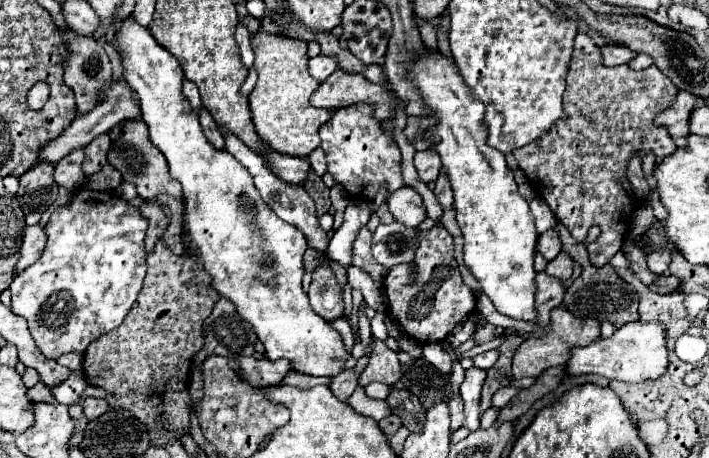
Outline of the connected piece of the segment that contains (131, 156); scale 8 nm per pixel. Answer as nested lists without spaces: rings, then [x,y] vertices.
[[[138,119],[138,121],[126,121],[124,123],[122,135],[116,141],[112,141],[112,149],[108,153],[108,161],[110,161],[110,165],[114,165],[122,173],[122,179],[126,183],[136,185],[136,191],[138,191],[138,195],[142,199],[156,199],[162,193],[178,197],[178,199],[184,199],[182,197],[182,185],[178,185],[178,181],[174,181],[170,177],[166,157],[162,155],[162,151],[156,145],[152,145],[144,121]]]

